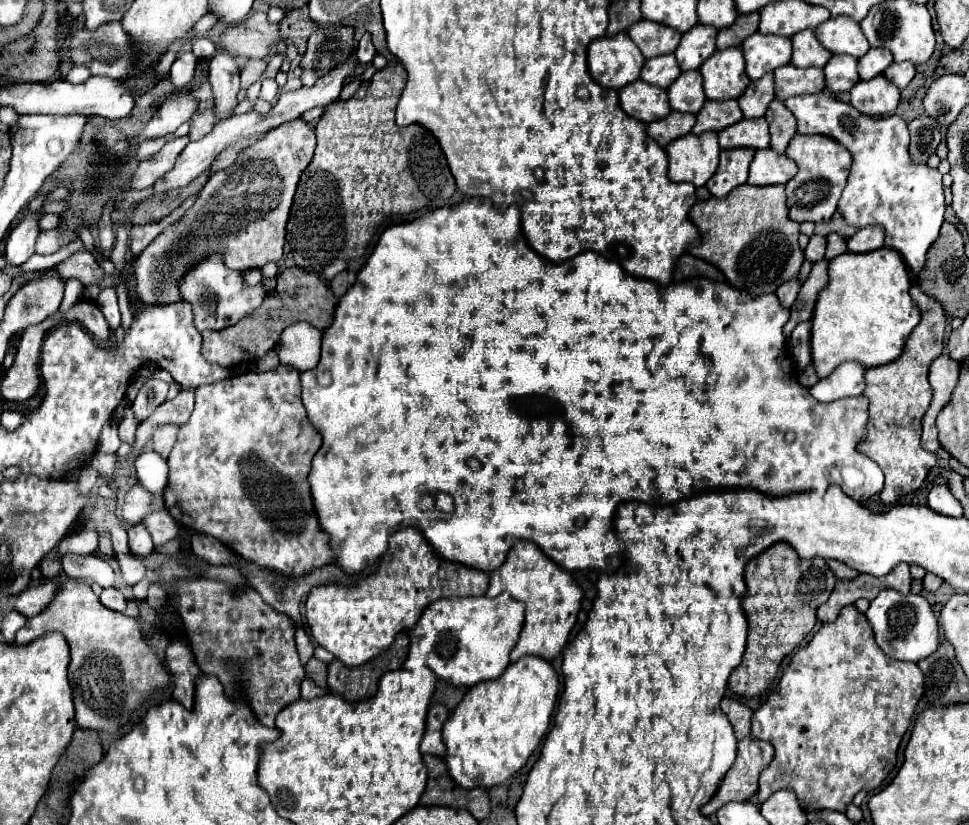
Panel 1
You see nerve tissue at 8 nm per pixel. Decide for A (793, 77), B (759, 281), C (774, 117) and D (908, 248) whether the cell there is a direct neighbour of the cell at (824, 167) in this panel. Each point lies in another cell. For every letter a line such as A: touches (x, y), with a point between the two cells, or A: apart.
A: apart
B: touches (788, 207)
C: touches (789, 143)
D: touches (845, 148)

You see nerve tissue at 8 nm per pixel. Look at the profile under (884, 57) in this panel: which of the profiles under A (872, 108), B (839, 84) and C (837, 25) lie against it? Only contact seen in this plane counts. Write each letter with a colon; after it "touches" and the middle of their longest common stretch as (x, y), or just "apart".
A: touches (873, 77)
B: touches (857, 70)
C: touches (864, 54)

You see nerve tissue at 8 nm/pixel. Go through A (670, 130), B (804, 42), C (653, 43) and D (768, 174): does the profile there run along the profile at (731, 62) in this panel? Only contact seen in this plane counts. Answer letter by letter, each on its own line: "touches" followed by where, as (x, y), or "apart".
A: apart
B: apart
C: apart
D: apart

